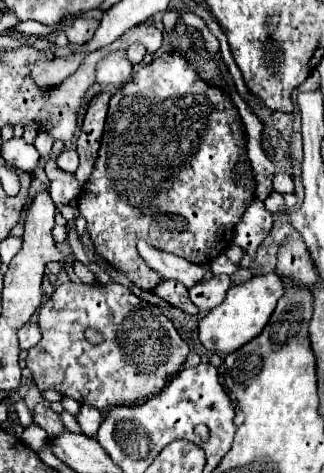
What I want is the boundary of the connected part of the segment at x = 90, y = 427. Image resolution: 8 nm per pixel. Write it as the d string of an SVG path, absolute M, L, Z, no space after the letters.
M82 404L80 412L76 414L76 420L78 420L78 424L82 426L82 430L84 430L86 436L94 436L96 430L100 428L100 424L102 424L100 410L98 410L98 408L92 408L92 406L88 406L88 404Z

